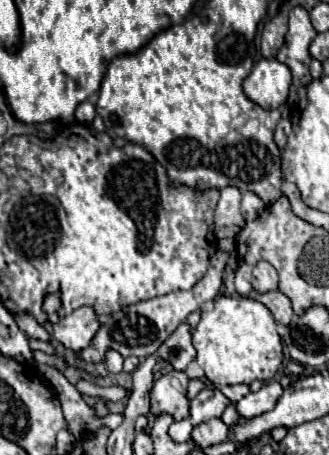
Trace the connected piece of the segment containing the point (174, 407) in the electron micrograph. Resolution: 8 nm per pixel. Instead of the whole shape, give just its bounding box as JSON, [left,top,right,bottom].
[152,370,190,420]

